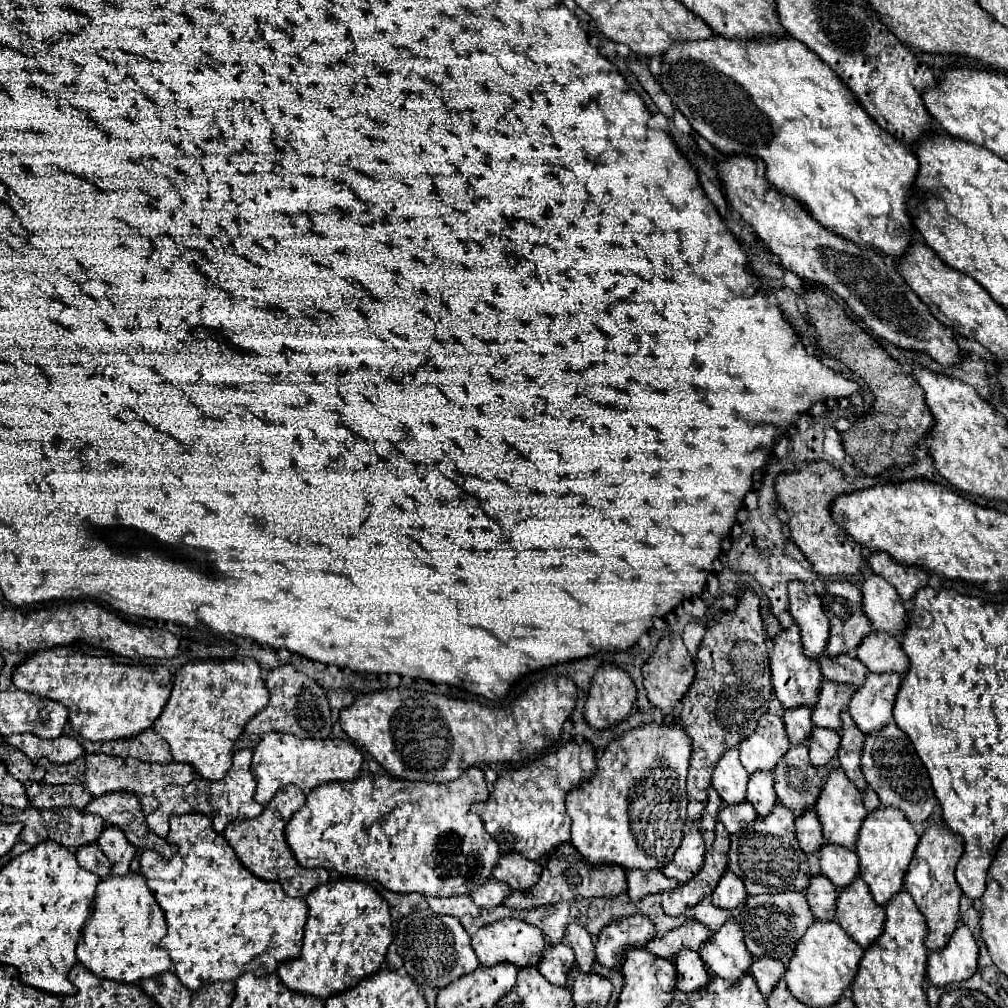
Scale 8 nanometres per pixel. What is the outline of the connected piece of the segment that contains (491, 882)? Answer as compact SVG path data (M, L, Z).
M488 879L486 883L482 883L482 887L478 887L474 893L472 893L472 899L478 907L486 909L486 907L496 907L500 903L504 903L506 895L510 895L510 887L508 883L504 881L498 881L498 879Z

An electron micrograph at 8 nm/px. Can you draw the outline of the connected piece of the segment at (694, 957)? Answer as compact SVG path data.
M684 949L674 957L676 965L676 989L690 993L696 991L696 987L704 987L706 981L710 979L710 973L706 965L702 963L700 955L692 949Z

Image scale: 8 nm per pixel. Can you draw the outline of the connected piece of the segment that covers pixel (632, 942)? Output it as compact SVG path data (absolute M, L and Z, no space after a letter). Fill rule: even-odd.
M644 913L608 923L596 941L596 961L606 967L620 967L630 947L642 947L656 935L654 925Z

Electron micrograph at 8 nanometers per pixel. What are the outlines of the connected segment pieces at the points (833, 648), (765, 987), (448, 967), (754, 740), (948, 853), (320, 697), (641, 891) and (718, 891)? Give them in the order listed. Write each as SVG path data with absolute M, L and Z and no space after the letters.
M832 581L820 597L824 613L830 621L828 655L854 653L858 643L872 631L870 621L862 611L862 593L850 581Z
M756 957L750 967L750 973L754 975L762 995L768 997L772 993L774 985L778 983L778 979L784 977L786 965L778 959L772 959L772 957Z
M430 909L412 911L410 915L402 917L398 921L394 945L398 955L404 959L406 973L416 981L420 991L428 987L442 989L480 965L470 945L470 935L464 931L460 921L452 915L432 913Z
M766 713L756 725L756 731L740 745L740 761L748 773L774 769L778 759L788 751L788 735L778 715Z
M932 823L922 831L920 841L916 845L916 851L914 851L914 857L912 857L912 863L910 863L906 877L904 877L904 891L908 891L912 895L916 907L920 909L920 913L926 919L928 935L926 935L924 943L926 943L926 949L930 953L938 951L940 947L946 945L946 941L954 933L958 919L960 919L958 901L960 901L962 889L956 883L954 869L956 869L962 853L964 853L962 837L944 829L938 823Z
M286 663L282 667L276 667L268 671L266 685L270 689L270 703L266 709L262 709L258 715L254 715L244 731L246 733L292 733L296 737L306 739L326 739L332 729L332 717L330 717L330 705L326 699L326 691L308 675L294 669L294 665Z
M628 869L626 871L626 883L628 883L628 897L634 901L642 899L642 895L662 893L662 891L678 885L674 879L668 879L666 875L662 875L660 869L650 869L650 871Z
M730 869L722 875L722 879L718 881L716 889L712 891L712 903L716 907L724 907L724 909L734 909L740 903L744 903L746 899L746 889L742 885L742 879L738 879Z

